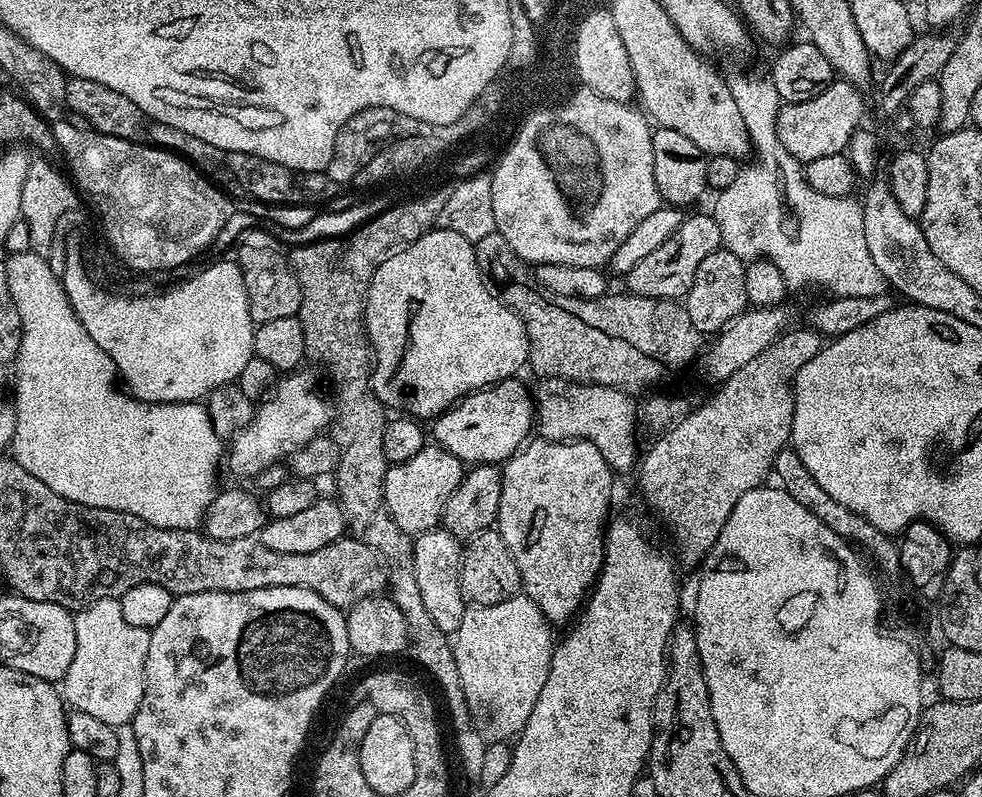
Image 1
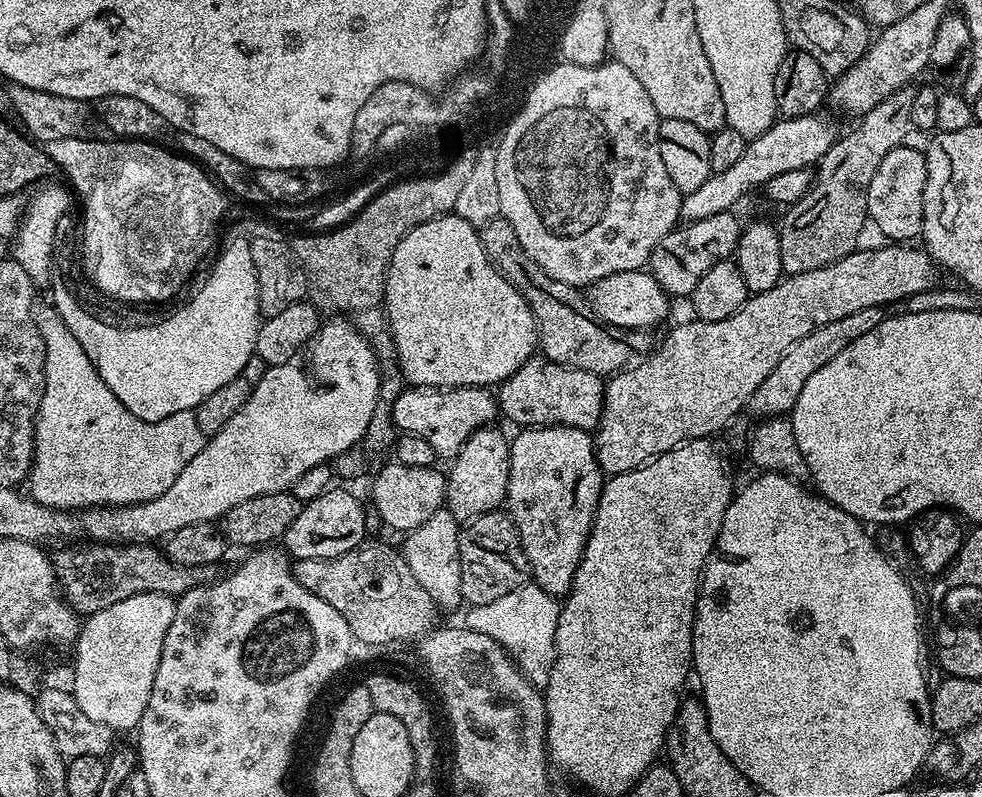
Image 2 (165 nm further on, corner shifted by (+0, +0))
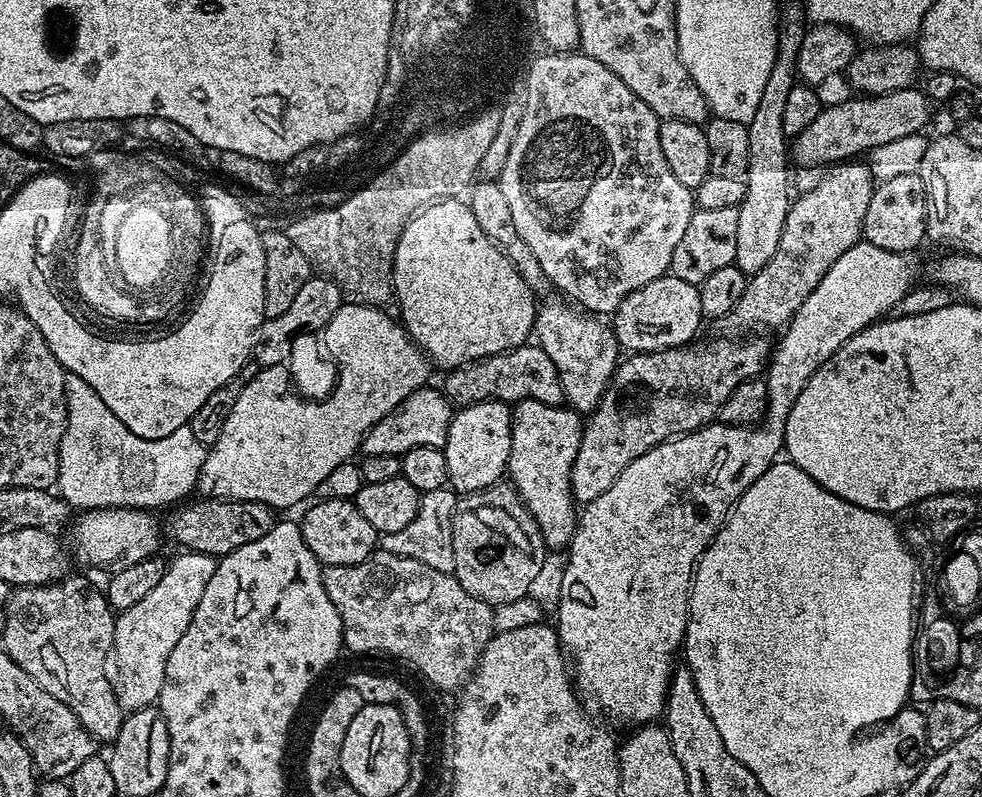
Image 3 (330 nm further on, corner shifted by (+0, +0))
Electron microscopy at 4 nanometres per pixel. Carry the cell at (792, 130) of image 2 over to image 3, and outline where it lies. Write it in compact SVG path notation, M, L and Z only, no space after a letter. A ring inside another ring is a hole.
M913 86L880 95L861 95L861 100L844 100L841 104L832 104L821 107L818 118L806 126L806 130L798 133L790 144L790 156L793 161L805 164L808 168L816 168L819 164L823 166L835 166L841 162L860 158L863 152L875 153L876 149L886 146L886 142L898 142L915 137L928 124L932 116L933 101L919 87Z

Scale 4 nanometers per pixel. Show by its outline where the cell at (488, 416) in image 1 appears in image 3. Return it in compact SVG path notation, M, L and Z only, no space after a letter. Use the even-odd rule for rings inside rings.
M425 386L414 390L410 398L406 398L386 418L382 418L364 435L362 452L364 456L374 454L390 454L403 456L406 450L414 450L414 446L446 446L446 434L450 430L450 422L454 415L454 405L439 387Z

